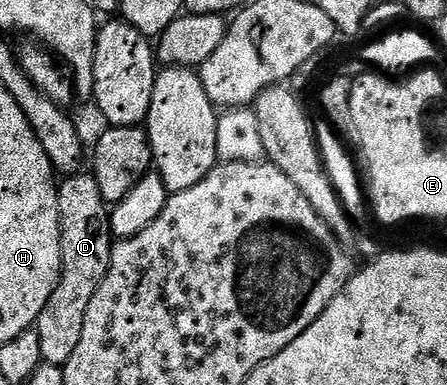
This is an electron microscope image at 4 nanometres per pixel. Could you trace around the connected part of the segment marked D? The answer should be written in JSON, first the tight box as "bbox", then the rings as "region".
{"bbox":[34,171,114,366],"region":[[[81,171],[65,176],[58,185],[58,211],[60,212],[60,242],[62,243],[62,271],[54,287],[54,295],[42,307],[34,326],[38,344],[42,346],[45,365],[64,366],[74,355],[82,339],[82,323],[90,311],[94,291],[106,279],[110,267],[114,238],[110,224],[110,206],[102,199],[98,183],[91,172]]]}

